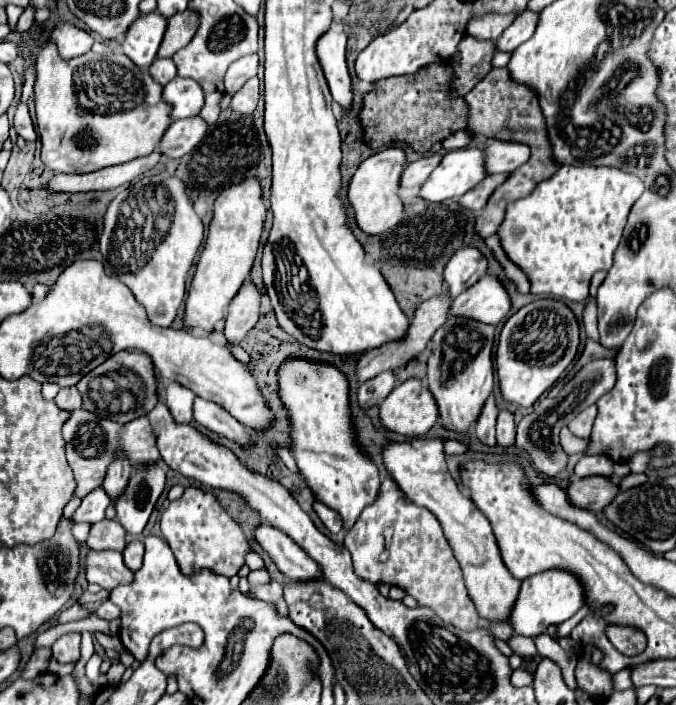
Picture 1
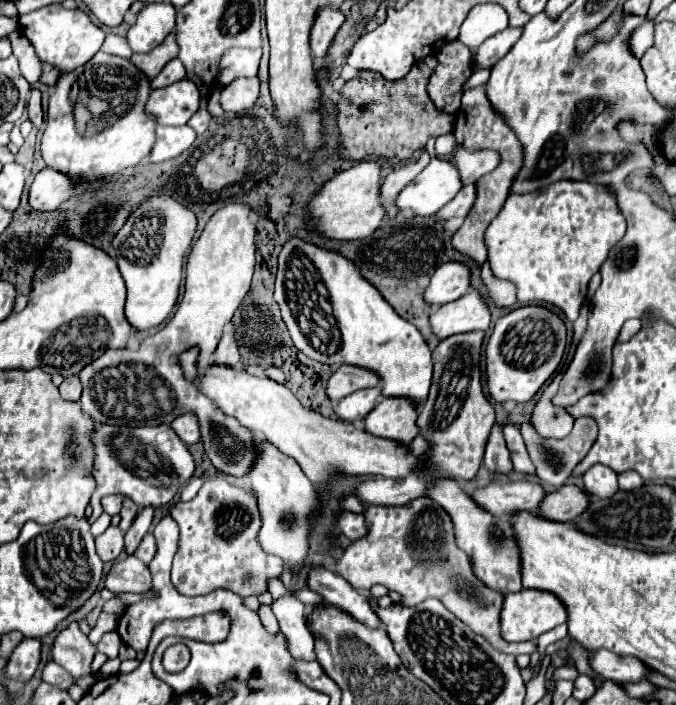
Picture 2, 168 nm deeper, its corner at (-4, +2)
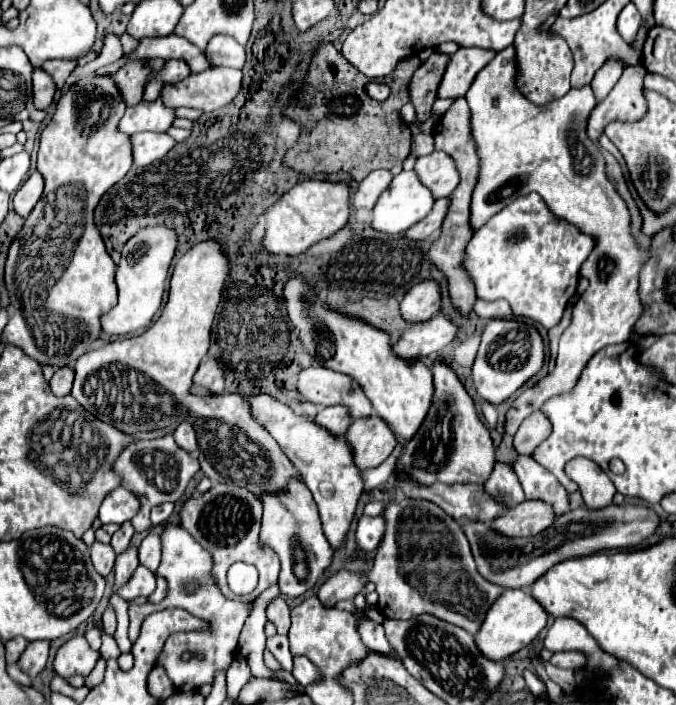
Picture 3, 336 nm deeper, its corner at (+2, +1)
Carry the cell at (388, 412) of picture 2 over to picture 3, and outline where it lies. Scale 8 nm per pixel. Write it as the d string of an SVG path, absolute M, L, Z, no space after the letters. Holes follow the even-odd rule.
M376 415L370 419L352 421L344 439L350 445L358 471L378 467L396 447L394 435L390 435L390 427L386 427Z

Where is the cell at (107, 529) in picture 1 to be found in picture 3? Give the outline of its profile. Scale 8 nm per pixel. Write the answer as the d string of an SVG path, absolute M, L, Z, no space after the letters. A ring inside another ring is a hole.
M96 541L92 547L90 547L90 553L92 553L92 563L94 563L94 569L106 577L112 569L114 569L114 561L116 561L116 555L114 555L114 549L110 545L104 545L100 541Z

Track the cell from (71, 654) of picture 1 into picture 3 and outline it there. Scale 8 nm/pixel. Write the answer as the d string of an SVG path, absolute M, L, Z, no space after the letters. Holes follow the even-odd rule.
M76 635L74 639L70 639L58 649L54 659L54 669L64 679L72 675L88 677L98 659L100 659L100 653L90 649L88 641L82 635Z

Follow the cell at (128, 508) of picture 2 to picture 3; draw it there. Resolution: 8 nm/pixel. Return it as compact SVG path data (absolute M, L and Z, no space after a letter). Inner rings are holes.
M124 523L124 525L112 535L112 543L110 543L110 545L112 545L112 549L116 551L116 555L120 555L120 553L124 553L124 551L128 549L132 535L134 535L134 527L132 527L130 523Z

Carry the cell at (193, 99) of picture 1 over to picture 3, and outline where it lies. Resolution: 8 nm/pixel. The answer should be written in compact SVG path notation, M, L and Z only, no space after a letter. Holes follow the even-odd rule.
M160 99L154 103L140 101L138 107L128 107L118 123L118 131L126 135L142 131L166 131L174 121L174 109L166 107Z

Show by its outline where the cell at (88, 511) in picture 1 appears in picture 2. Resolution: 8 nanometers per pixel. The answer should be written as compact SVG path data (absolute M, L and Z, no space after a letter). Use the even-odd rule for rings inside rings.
M104 496L104 498L102 498L102 508L104 508L104 512L108 512L110 516L118 514L118 512L120 512L120 498L118 498L118 496Z

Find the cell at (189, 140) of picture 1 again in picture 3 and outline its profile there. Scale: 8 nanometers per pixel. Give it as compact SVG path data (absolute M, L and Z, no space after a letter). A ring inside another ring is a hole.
M138 133L130 137L134 165L146 167L158 159L162 159L176 143L166 133Z

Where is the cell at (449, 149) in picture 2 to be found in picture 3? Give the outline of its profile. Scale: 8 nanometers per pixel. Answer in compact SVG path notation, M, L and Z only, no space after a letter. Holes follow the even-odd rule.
M422 133L414 135L414 139L412 139L412 151L410 151L414 157L430 155L432 151L434 151L434 139L432 139L432 135L422 135Z

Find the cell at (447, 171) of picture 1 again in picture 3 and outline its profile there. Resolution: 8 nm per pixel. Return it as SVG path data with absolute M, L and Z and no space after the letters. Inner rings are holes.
M402 171L400 175L396 175L390 181L390 185L378 197L378 201L374 205L374 211L372 211L374 217L370 221L370 227L374 231L380 231L380 233L400 235L406 229L410 229L414 223L424 219L430 213L432 205L434 205L434 197L430 195L430 191L426 187L422 187L422 183L418 183L418 177L414 175L414 171Z

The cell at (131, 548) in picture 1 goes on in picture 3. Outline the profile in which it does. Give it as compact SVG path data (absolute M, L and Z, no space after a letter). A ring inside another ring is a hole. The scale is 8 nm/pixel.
M158 533L146 535L146 539L144 539L142 545L138 547L138 555L140 555L140 565L148 567L150 571L156 571L158 565L160 565L160 557L162 557L160 535L158 535Z

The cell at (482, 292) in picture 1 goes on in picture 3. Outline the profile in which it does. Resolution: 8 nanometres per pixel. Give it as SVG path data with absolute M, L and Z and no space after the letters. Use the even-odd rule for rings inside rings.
M436 315L426 323L408 325L400 339L392 345L392 353L406 361L440 353L444 345L448 345L456 337L456 331L458 329L450 319Z

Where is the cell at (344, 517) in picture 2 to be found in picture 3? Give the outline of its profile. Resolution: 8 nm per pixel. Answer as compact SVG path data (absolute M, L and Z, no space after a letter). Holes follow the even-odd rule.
M362 517L358 521L358 529L356 529L356 541L362 549L366 551L374 551L384 537L386 531L386 519L384 517Z

